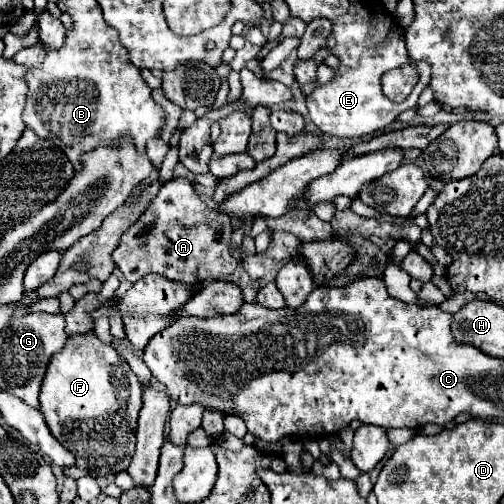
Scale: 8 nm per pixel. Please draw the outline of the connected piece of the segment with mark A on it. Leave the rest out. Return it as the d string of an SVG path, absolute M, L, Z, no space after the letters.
M177 178L161 186L147 212L121 236L113 260L125 280L133 284L145 274L161 274L173 282L195 286L235 272L231 234L231 220L217 214L217 204L205 204L185 178Z

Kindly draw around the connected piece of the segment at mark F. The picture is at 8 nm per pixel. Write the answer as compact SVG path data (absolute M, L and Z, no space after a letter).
M95 332L73 334L67 338L67 346L59 350L51 362L39 390L39 410L49 426L51 434L77 458L77 466L89 470L95 478L111 478L121 470L127 470L135 452L137 416L141 410L141 384L131 372L129 364L117 354L117 350L101 342Z

